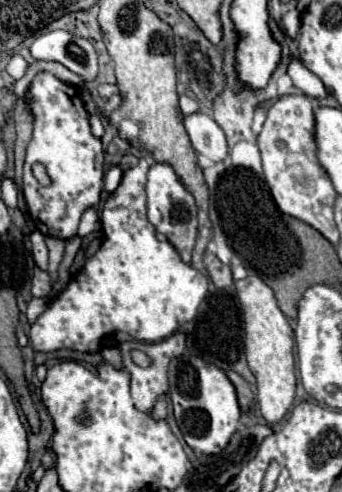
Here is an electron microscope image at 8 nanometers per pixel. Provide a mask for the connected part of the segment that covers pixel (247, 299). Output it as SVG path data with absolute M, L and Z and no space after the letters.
M248 274L242 280L234 282L236 296L244 310L244 350L248 358L248 366L252 374L256 376L258 386L258 406L262 416L268 420L268 424L280 422L290 406L294 404L296 394L296 370L294 370L294 330L288 324L288 318L282 314L282 310L276 304L274 292L270 286L264 284L262 278L256 274Z

